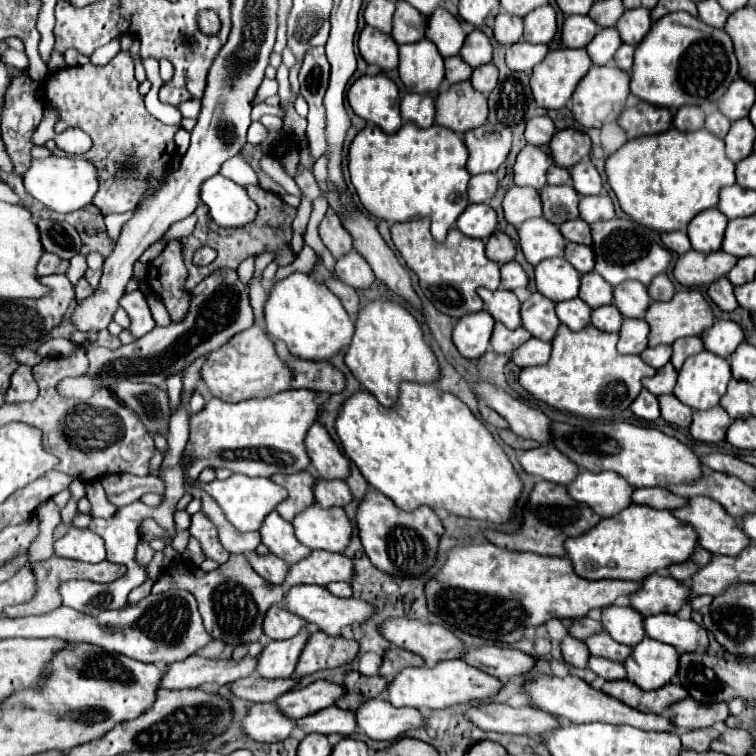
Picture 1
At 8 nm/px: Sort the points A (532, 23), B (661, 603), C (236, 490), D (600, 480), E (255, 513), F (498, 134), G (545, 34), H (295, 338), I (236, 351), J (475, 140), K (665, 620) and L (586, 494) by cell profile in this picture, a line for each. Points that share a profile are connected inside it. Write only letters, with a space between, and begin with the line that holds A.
A G
B
C E
D L
F J
H
I
K

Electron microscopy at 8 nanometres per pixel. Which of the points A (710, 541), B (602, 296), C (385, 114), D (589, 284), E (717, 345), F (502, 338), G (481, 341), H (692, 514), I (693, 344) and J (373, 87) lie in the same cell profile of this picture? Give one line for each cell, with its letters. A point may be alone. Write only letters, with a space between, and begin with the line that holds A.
A H
B D
C J
E
F
G
I

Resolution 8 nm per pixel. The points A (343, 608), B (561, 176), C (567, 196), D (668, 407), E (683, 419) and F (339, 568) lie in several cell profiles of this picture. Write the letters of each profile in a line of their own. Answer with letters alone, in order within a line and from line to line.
A
B
C
D E
F

